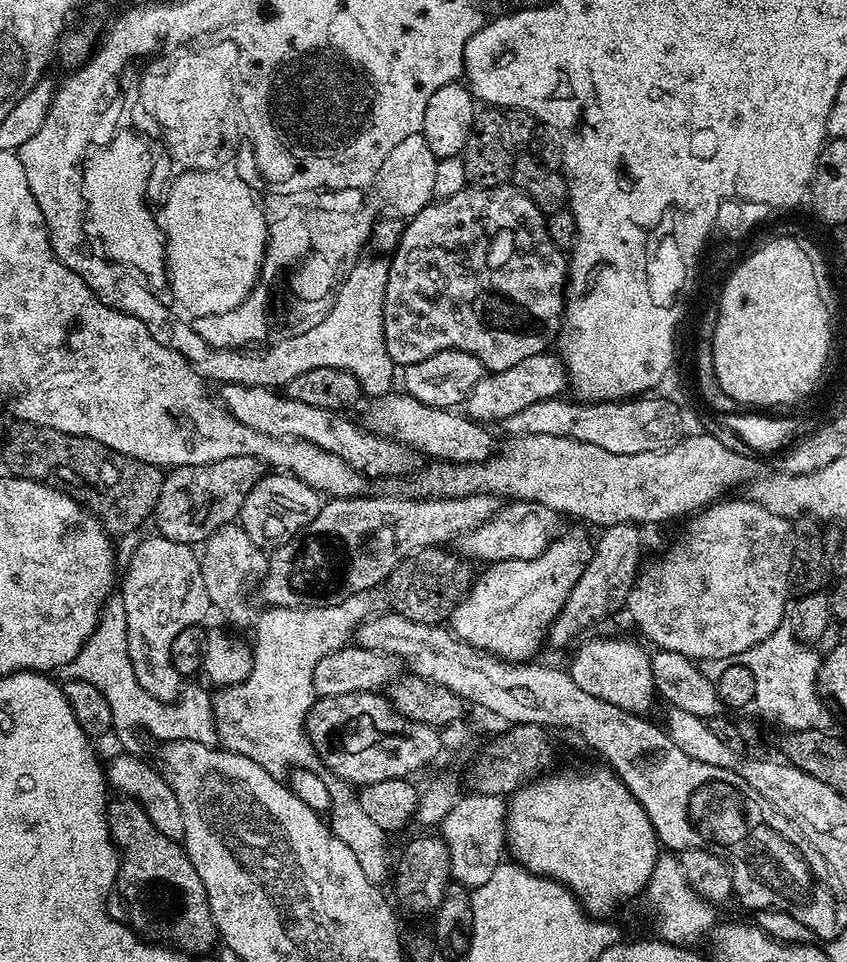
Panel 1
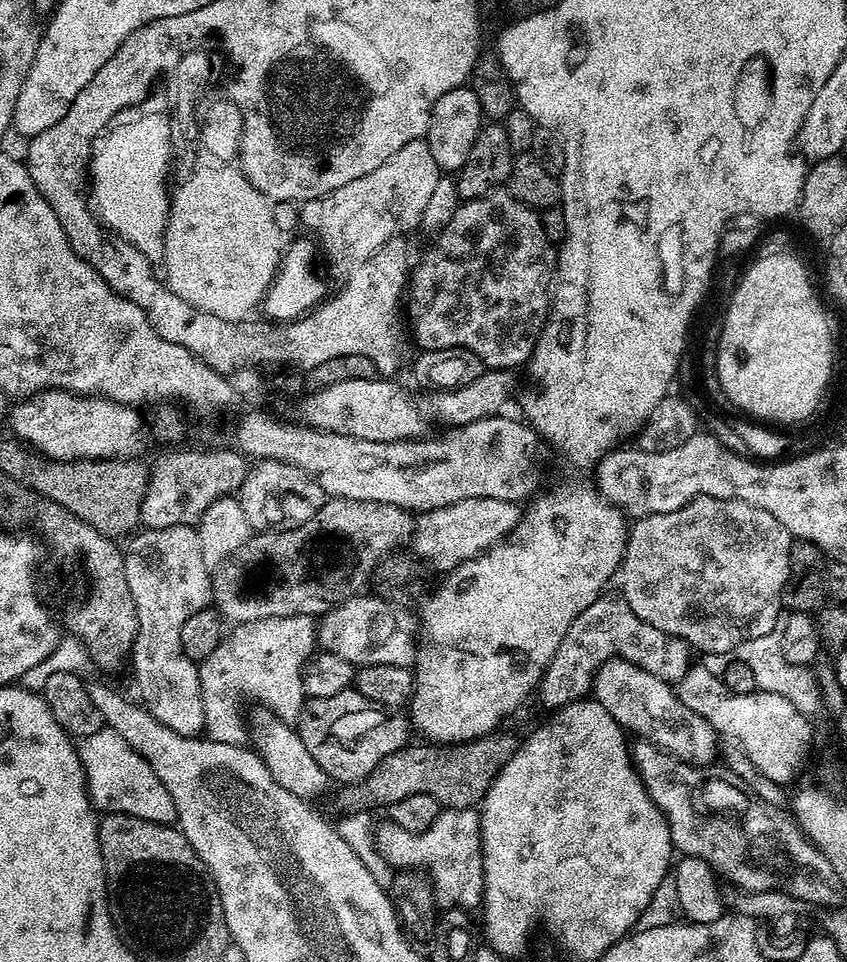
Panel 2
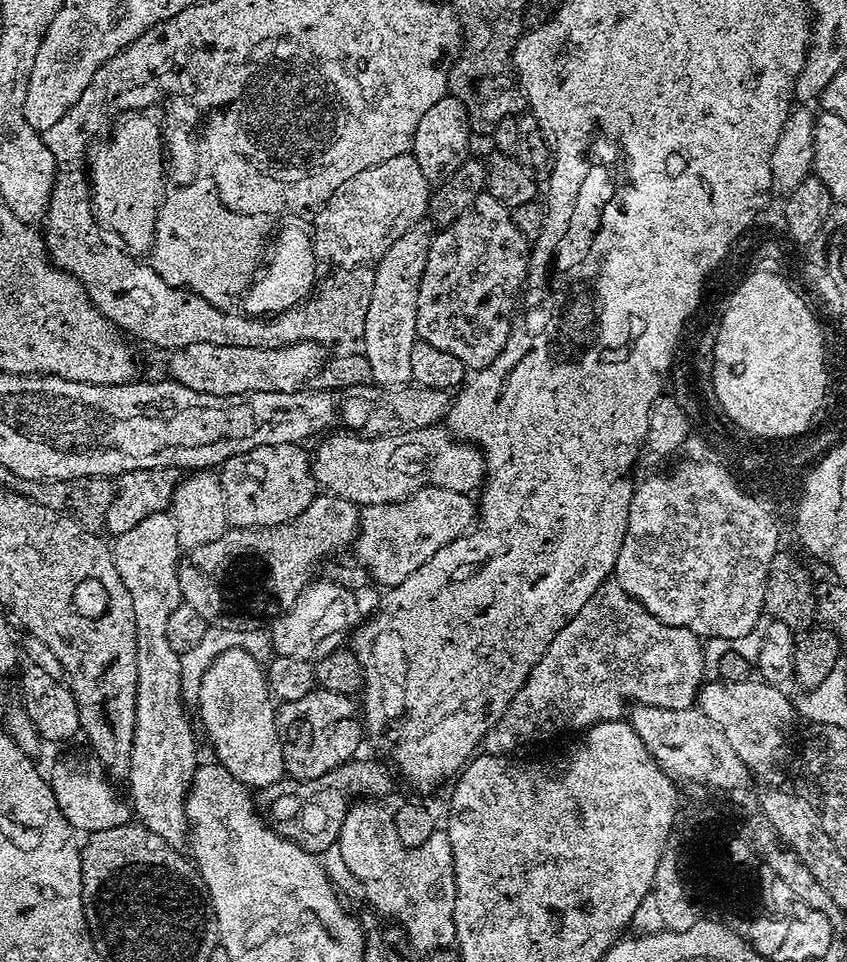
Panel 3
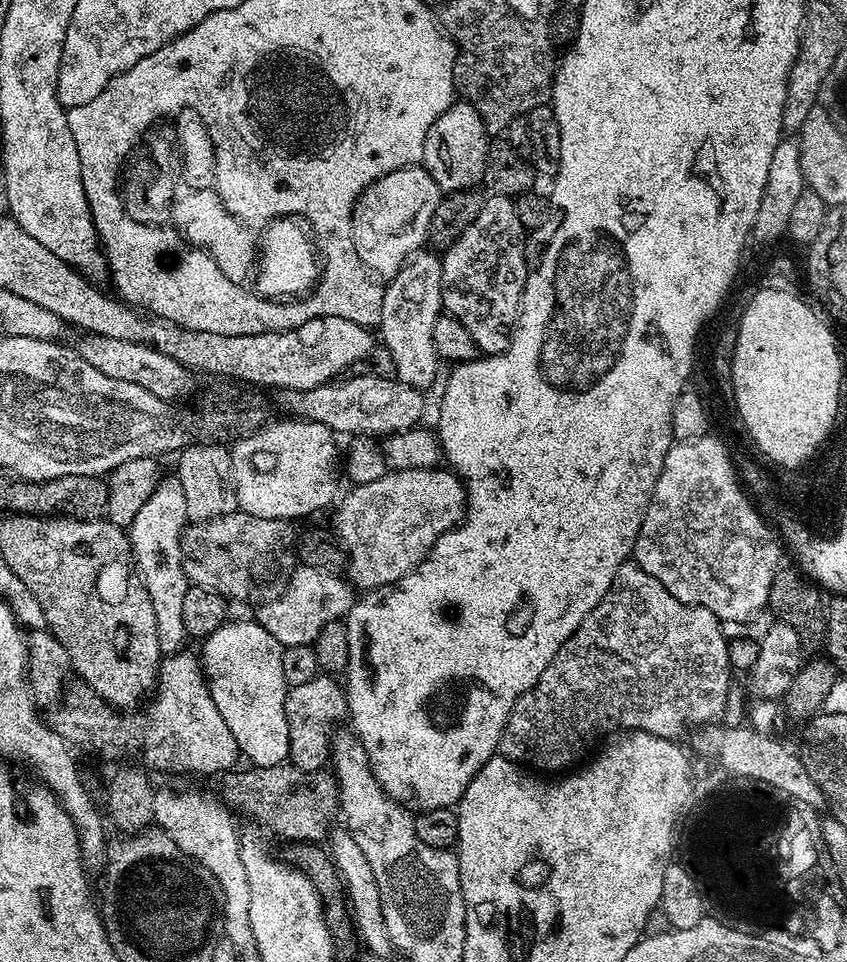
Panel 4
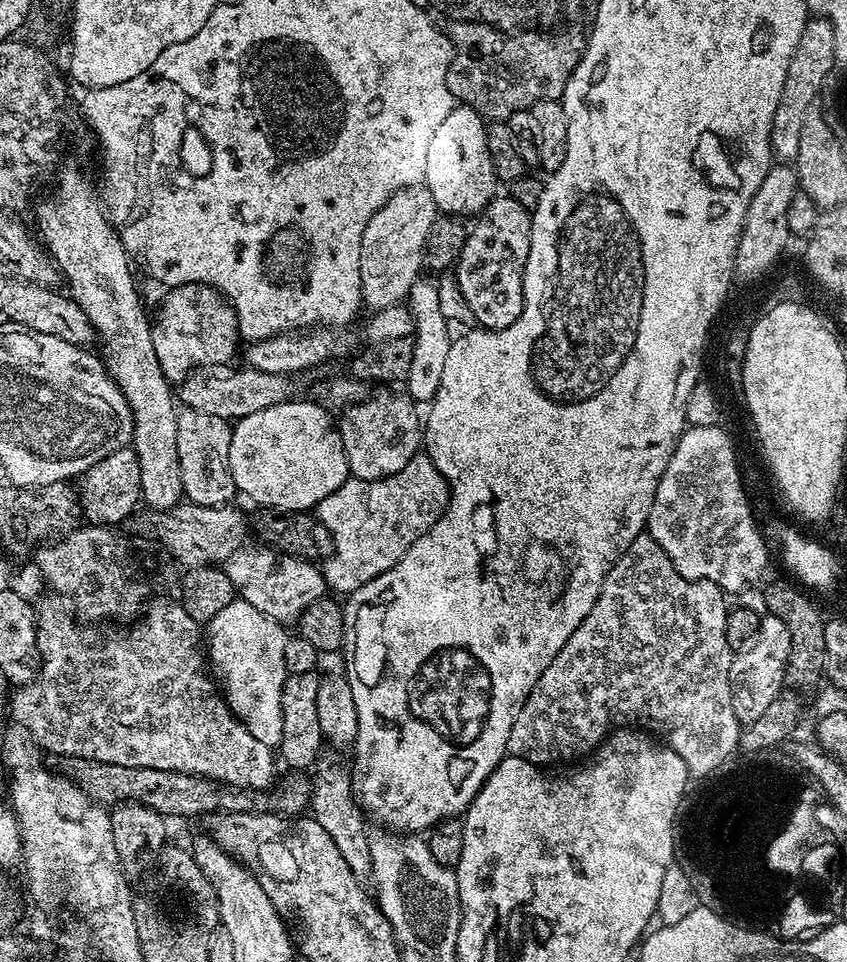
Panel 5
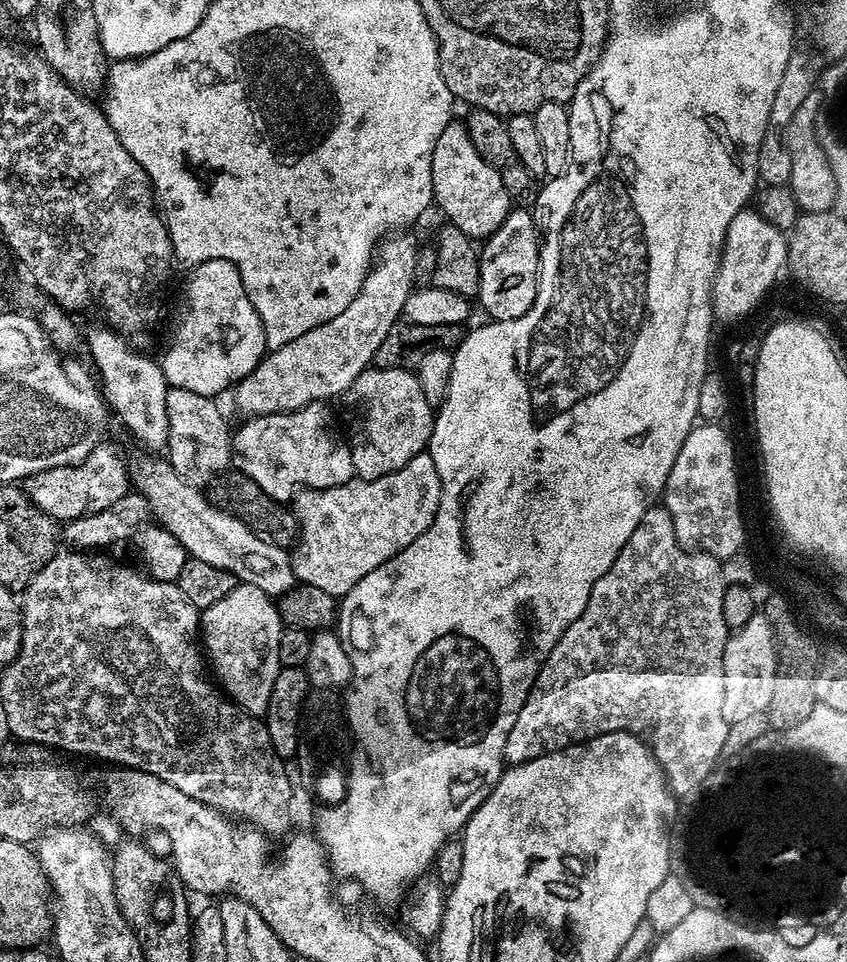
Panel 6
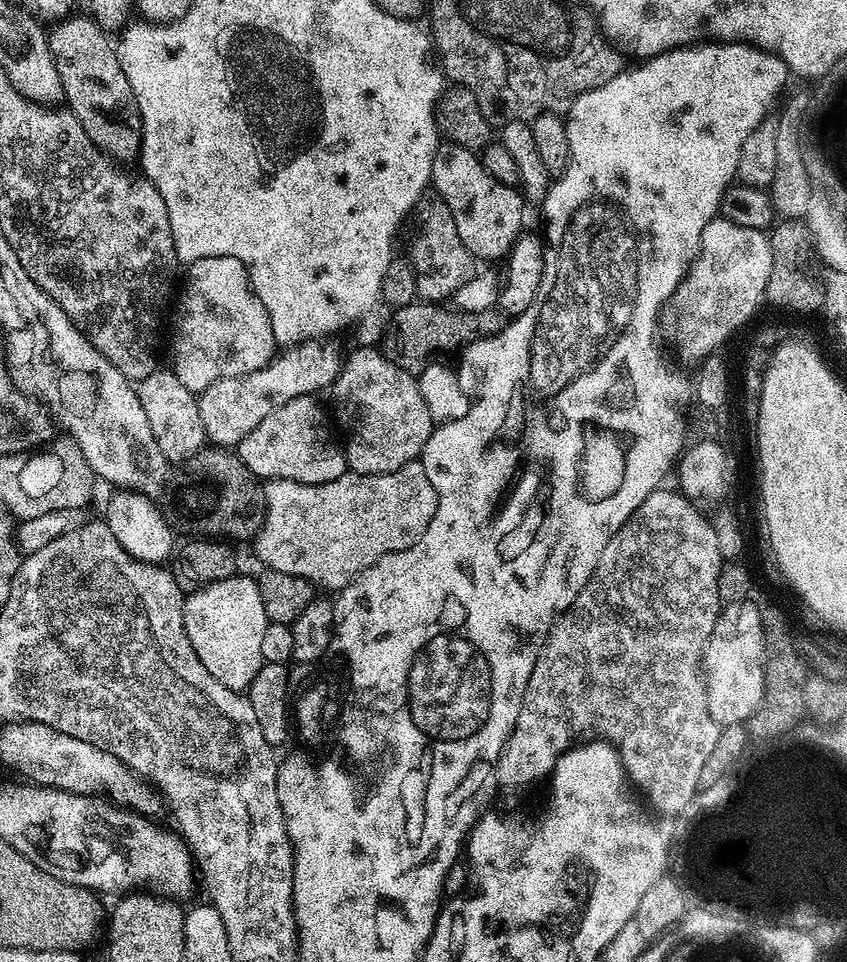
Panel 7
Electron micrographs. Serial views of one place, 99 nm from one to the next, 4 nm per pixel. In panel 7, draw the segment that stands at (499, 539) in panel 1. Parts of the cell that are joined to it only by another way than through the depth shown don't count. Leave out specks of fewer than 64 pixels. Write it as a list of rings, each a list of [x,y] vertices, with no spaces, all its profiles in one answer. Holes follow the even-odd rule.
[[[413,462],[381,476],[363,476],[348,470],[344,475],[321,484],[307,484],[301,480],[272,478],[263,485],[264,525],[256,536],[256,556],[265,569],[290,574],[313,585],[339,590],[352,577],[366,570],[378,558],[406,550],[424,533],[434,518],[436,491],[426,478],[426,470]]]

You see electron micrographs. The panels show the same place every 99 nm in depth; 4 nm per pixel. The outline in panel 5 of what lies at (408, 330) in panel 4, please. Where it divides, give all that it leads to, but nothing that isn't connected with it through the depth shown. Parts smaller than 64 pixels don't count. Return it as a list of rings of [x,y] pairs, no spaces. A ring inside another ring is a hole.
[[[418,278],[408,292],[406,304],[411,311],[411,321],[414,325],[412,340],[412,357],[406,373],[406,391],[417,402],[431,402],[434,394],[438,394],[438,386],[442,386],[442,369],[446,367],[446,354],[450,354],[454,336],[450,331],[448,321],[442,318],[442,310],[438,306],[440,289],[437,281]]]

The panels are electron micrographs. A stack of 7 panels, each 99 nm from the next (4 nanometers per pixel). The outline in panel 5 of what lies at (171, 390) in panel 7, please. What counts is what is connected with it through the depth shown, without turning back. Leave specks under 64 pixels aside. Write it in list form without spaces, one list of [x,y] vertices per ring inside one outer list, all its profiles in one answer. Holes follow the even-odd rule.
[[[181,407],[176,413],[178,422],[178,466],[182,466],[182,486],[187,503],[198,506],[222,508],[237,499],[236,483],[230,474],[230,438],[232,424],[222,418],[214,418],[214,414],[204,414],[202,410]]]

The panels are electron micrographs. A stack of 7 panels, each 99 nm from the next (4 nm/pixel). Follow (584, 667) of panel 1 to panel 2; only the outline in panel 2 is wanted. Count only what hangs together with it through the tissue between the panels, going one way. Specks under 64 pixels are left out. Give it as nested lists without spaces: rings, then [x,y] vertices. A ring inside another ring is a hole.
[[[615,659],[600,665],[592,678],[591,695],[602,702],[602,706],[610,710],[610,718],[617,720],[633,737],[657,744],[670,755],[690,764],[711,764],[717,759],[718,734],[710,722],[694,714],[690,706],[682,706],[669,681],[642,670],[637,664]]]

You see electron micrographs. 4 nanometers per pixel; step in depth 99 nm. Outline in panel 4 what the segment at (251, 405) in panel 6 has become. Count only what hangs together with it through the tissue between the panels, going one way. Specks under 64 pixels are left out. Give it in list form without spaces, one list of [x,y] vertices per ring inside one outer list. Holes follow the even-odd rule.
[[[423,166],[399,168],[378,178],[352,206],[352,241],[358,258],[377,277],[395,276],[409,257],[425,247],[430,218],[441,199],[440,187]]]

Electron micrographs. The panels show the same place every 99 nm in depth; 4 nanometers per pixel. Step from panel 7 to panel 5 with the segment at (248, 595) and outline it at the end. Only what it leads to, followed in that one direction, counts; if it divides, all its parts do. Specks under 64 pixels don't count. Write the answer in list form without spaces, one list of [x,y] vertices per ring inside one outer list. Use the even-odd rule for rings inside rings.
[[[242,599],[232,600],[206,628],[206,658],[228,708],[254,738],[274,748],[282,736],[282,686],[285,684],[287,629]]]

